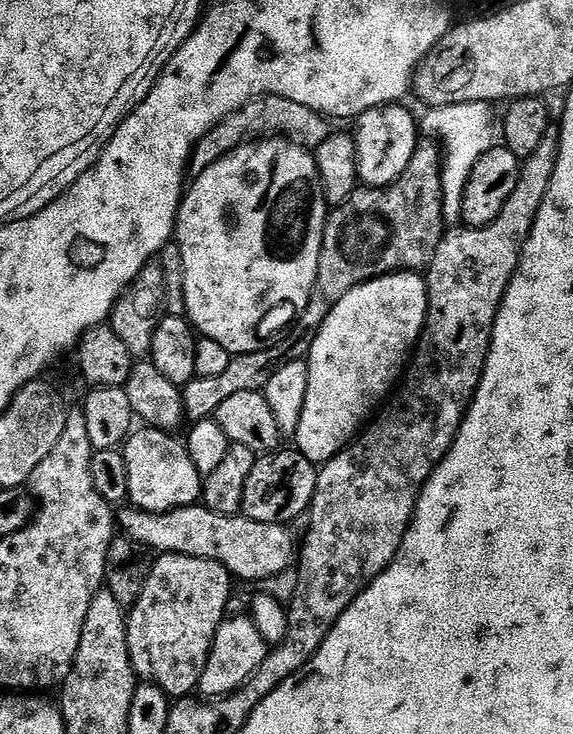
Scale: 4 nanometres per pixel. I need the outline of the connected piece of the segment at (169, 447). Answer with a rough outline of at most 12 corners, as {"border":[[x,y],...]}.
{"border":[[156,428],[122,448],[127,499],[142,512],[191,508],[205,477],[187,443]]}

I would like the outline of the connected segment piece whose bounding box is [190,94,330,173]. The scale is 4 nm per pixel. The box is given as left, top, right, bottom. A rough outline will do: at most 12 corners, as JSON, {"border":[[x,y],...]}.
{"border":[[261,95],[195,145],[197,173],[242,144],[283,138],[315,150],[329,117]]}

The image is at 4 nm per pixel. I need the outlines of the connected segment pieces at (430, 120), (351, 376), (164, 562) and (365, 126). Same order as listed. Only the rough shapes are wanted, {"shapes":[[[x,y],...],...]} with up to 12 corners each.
{"shapes":[[[487,100],[432,108],[442,145],[444,190],[459,197],[497,143]],[[394,272],[333,305],[295,447],[323,466],[389,399],[428,323]],[[157,555],[127,613],[129,658],[170,698],[199,689],[234,577]],[[400,102],[355,121],[361,185],[388,188],[410,166],[418,120]]]}

